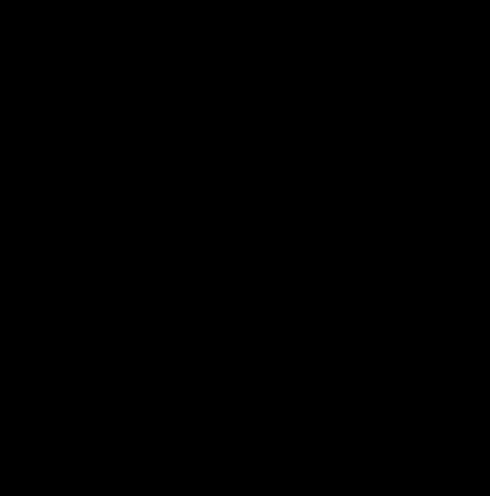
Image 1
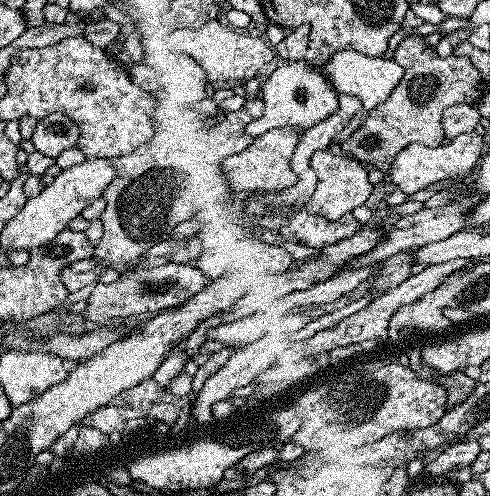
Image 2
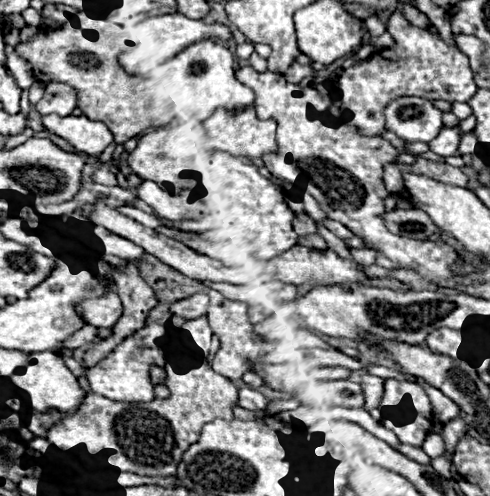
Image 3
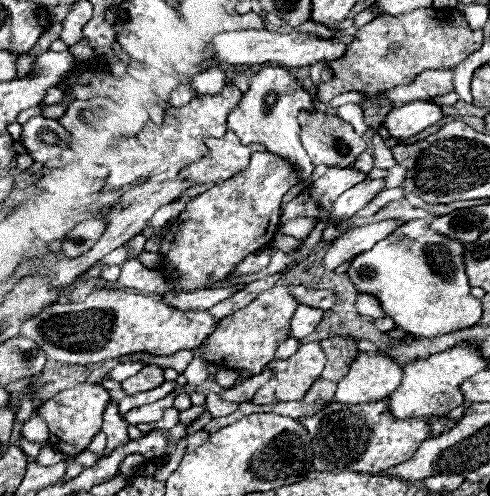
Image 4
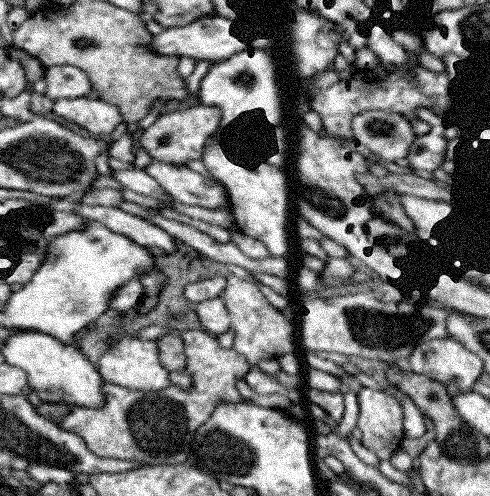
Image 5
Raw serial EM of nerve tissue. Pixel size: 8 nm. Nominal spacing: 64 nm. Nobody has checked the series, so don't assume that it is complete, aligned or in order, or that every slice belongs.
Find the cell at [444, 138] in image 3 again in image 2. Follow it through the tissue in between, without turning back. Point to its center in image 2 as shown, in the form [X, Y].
[37, 164]

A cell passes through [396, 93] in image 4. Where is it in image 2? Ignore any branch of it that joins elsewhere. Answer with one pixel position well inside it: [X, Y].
[458, 119]

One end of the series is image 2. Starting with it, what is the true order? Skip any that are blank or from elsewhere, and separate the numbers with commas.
2, 3, 5, 4

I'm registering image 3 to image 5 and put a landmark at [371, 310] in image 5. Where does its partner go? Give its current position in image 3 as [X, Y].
[385, 295]

